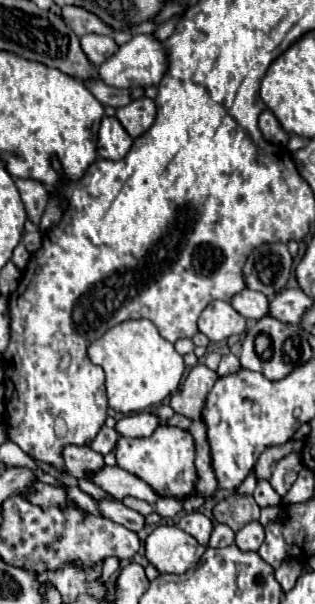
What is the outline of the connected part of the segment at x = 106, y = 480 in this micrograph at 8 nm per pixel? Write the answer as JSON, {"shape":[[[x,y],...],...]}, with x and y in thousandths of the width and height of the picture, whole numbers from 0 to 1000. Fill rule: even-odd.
{"shape":[[[330,773],[317,783],[292,786],[292,796],[305,803],[317,803],[337,816],[375,823],[375,826],[394,826],[394,823],[432,823],[432,826],[451,826],[476,836],[489,836],[508,820],[457,796],[444,796],[432,786],[381,776],[381,773]]]}

